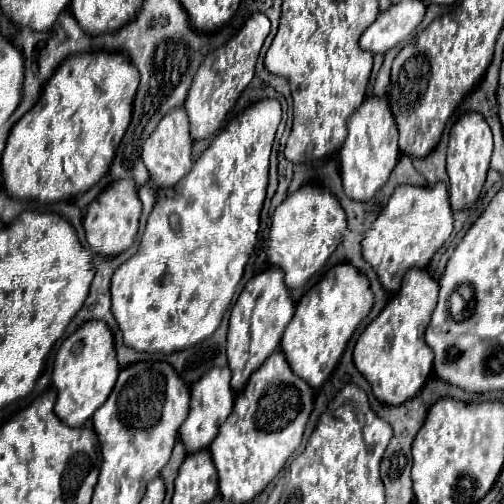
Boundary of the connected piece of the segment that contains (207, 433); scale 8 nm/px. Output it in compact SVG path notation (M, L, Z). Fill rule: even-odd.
M213 368L207 374L203 374L193 386L191 386L191 410L187 420L181 424L179 434L187 448L187 452L197 452L201 448L209 448L213 438L217 436L219 426L225 422L225 418L231 414L235 392L231 390L231 370L225 368Z

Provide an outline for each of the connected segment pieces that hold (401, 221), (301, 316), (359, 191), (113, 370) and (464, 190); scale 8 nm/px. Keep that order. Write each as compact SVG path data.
M443 182L435 186L397 186L379 218L367 230L361 246L363 258L375 268L387 292L397 292L403 274L417 266L425 268L453 230L453 216Z
M339 264L325 274L297 304L295 316L283 332L281 350L289 358L295 374L301 374L309 386L319 388L335 370L341 354L355 332L373 308L373 292L365 274L351 264Z
M369 96L361 102L361 106L353 112L353 118L347 122L349 134L339 152L341 156L341 178L345 194L355 202L371 200L387 182L391 170L399 160L397 146L397 124L391 114L389 102L385 98Z
M89 320L81 324L69 338L63 340L53 368L53 384L57 386L55 414L67 426L83 426L87 418L107 400L119 376L117 354L113 346L113 334L101 320Z
M477 112L461 114L449 132L449 148L447 148L447 174L451 180L449 196L453 210L463 210L479 198L479 192L483 188L489 170L491 150L493 150L493 140L485 118L481 118L481 114Z

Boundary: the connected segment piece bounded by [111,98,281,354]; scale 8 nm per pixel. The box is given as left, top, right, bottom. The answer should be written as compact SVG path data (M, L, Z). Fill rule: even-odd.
M263 98L251 104L215 136L211 146L195 160L191 172L177 186L159 190L139 250L121 264L111 278L111 310L129 348L139 352L179 352L209 338L221 324L243 276L245 264L257 244L259 212L267 190L269 156L279 122L281 104L275 98ZM171 212L179 218L177 228L169 224Z

